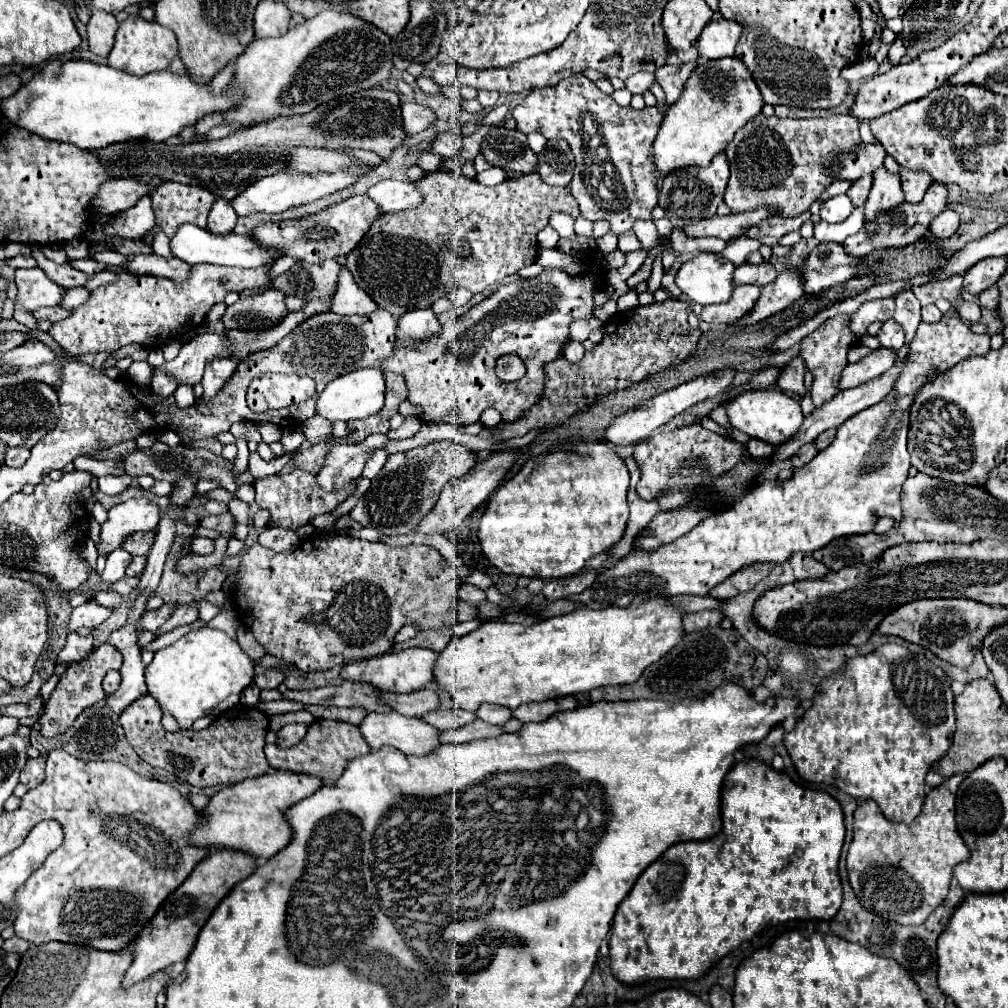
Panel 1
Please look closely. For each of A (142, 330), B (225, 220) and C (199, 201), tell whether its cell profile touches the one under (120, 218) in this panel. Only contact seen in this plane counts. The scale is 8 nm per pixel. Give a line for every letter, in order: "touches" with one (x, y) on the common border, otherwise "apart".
A: apart
B: apart
C: touches (152, 209)

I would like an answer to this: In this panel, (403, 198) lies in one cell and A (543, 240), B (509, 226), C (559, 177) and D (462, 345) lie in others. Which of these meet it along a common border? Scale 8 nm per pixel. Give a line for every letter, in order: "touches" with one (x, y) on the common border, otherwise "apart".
A: apart
B: touches (409, 208)
C: apart
D: apart

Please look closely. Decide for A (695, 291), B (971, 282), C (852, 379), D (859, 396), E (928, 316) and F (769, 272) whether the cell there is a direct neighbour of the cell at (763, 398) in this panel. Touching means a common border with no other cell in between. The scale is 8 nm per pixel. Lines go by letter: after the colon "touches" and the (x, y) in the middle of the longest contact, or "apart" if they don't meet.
A: apart
B: apart
C: apart
D: touches (794, 436)
E: apart
F: apart

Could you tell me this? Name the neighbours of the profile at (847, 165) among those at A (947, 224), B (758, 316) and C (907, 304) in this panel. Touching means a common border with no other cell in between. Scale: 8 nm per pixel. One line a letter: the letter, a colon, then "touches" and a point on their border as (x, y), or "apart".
A: apart
B: apart
C: apart

